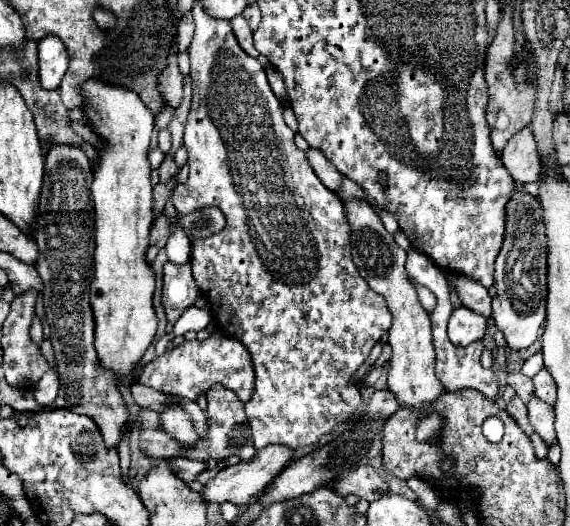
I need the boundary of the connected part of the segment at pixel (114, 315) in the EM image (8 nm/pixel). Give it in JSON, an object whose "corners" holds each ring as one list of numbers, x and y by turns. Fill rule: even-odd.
{"corners":[[93,81,83,85,85,113,95,131,107,141,91,185,95,203,95,279,91,281,91,305,95,313,95,349,101,363,113,369,119,381,135,381,135,365,151,345,157,331,153,311,155,275,145,261,149,229,153,225,151,183,147,147,153,131,153,115,135,91]]}

